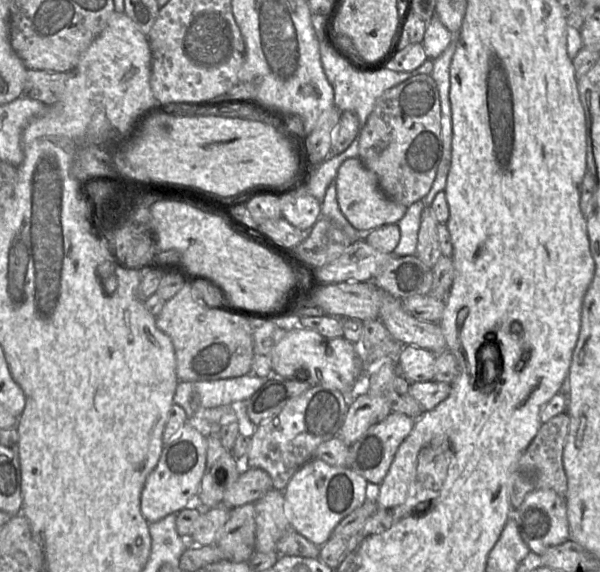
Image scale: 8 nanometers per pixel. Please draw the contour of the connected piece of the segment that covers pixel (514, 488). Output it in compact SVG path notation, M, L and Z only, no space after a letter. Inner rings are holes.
M567 412L561 413L542 423L536 436L522 454L509 476L509 501L512 510L517 509L525 496L535 490L551 489L559 496L567 493L567 477L563 467L563 451L567 440L570 417Z

